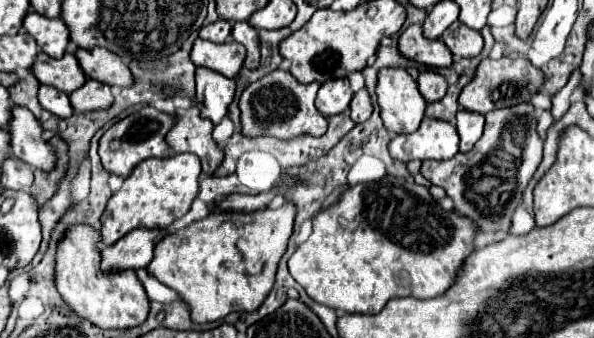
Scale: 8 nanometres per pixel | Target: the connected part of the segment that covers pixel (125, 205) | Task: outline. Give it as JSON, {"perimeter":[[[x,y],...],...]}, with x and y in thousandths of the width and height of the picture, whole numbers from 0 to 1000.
{"perimeter":[[[290,456],[283,467],[249,467],[236,479],[215,527],[209,527],[205,556],[189,574],[182,609],[172,633],[172,716],[178,728],[202,710],[209,692],[229,675],[283,675],[293,651],[306,645],[323,592],[333,574],[337,473],[327,456]]]}

